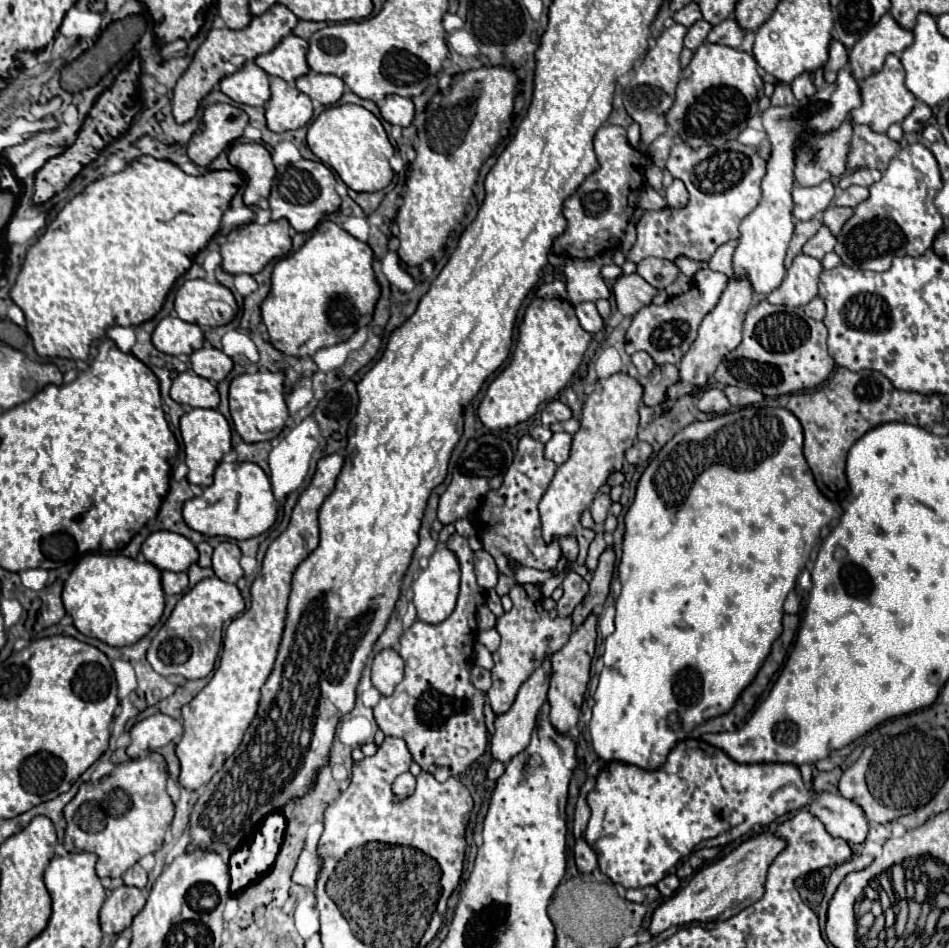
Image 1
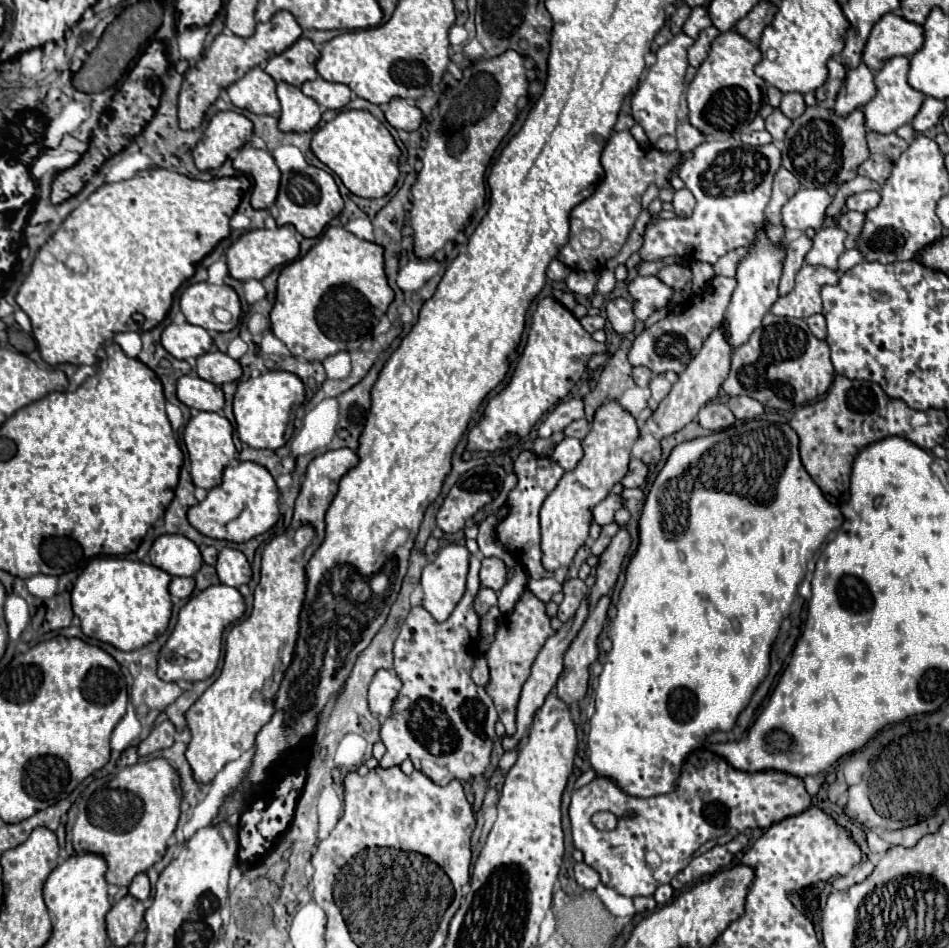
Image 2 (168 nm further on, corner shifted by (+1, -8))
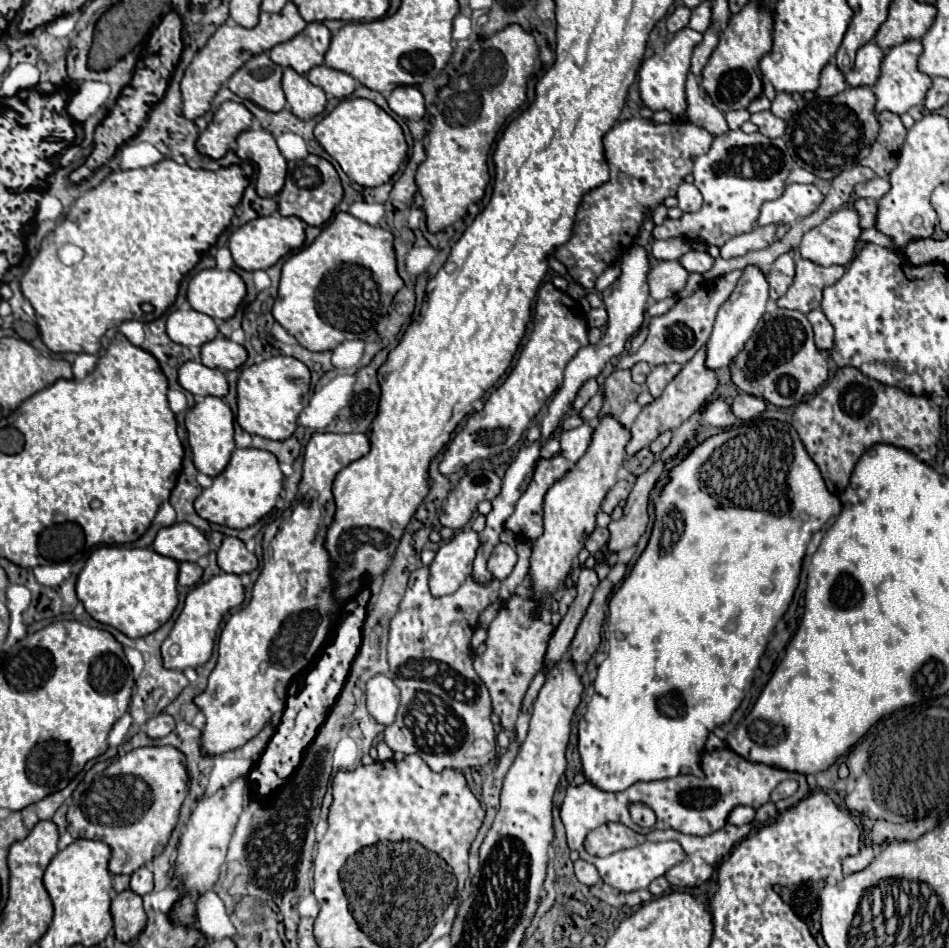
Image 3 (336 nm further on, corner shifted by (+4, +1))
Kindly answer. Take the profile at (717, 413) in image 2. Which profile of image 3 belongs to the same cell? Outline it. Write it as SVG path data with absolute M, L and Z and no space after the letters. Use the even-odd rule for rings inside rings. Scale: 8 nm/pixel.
M714 400L714 402L706 402L704 422L714 426L714 428L732 428L732 426L738 424L738 418L734 416L728 402Z

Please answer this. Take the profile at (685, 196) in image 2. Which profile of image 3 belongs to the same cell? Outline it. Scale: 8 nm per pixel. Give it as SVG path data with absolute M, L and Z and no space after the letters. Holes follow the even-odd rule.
M682 182L676 198L678 198L678 208L682 212L698 212L702 208L702 194L694 184Z

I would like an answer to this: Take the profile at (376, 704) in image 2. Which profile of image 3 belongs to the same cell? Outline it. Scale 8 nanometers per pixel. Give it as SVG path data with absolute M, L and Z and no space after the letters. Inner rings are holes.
M380 674L368 682L366 696L368 696L368 712L376 718L378 724L390 726L394 722L400 702L398 686L388 676Z

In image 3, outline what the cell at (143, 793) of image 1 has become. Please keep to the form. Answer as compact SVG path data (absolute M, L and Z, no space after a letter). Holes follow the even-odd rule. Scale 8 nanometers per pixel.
M146 746L134 748L124 756L116 756L108 764L96 764L78 784L72 794L72 804L67 812L67 821L71 835L80 838L102 840L112 848L110 872L112 874L132 874L140 866L152 862L162 854L164 846L170 840L172 830L178 824L178 814L184 798L188 796L188 772L186 756L174 746Z

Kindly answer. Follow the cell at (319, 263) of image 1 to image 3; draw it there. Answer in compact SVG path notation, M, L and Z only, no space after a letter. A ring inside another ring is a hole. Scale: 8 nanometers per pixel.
M338 212L310 246L294 252L286 260L272 314L304 348L316 352L334 350L344 340L364 340L372 332L380 334L388 322L384 320L388 314L386 306L390 310L392 298L402 286L404 280L398 274L392 232L370 226L348 212Z

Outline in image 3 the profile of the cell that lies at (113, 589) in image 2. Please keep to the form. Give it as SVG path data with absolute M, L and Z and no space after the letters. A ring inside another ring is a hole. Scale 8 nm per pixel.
M128 545L96 547L78 574L76 592L86 612L108 626L118 628L130 638L158 630L178 606L178 562L152 548Z

